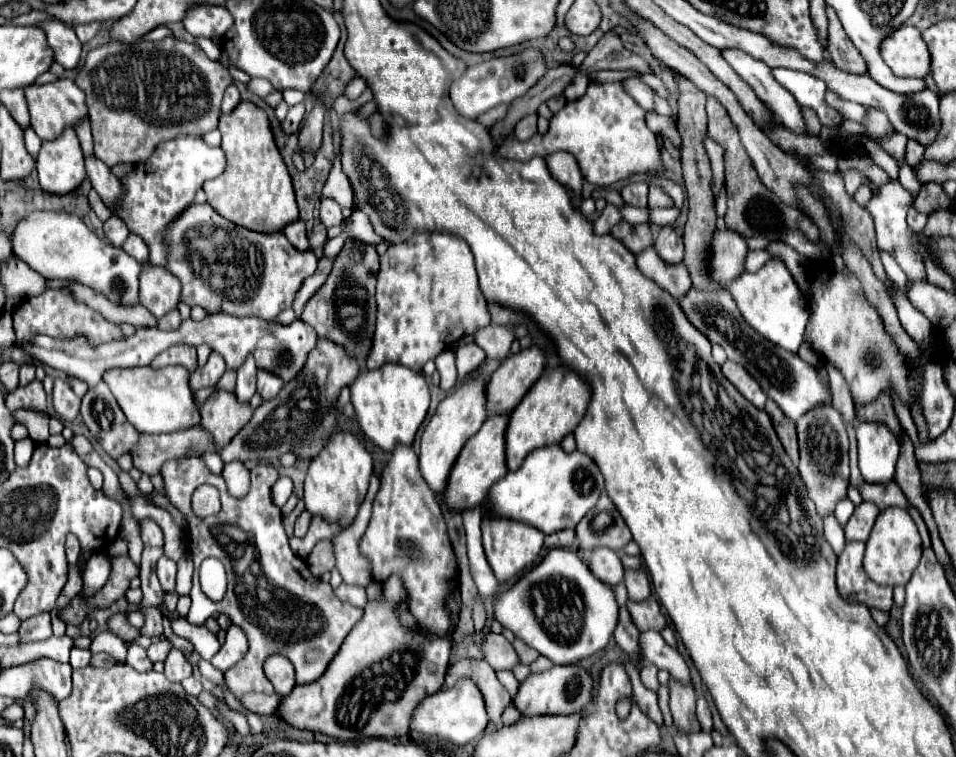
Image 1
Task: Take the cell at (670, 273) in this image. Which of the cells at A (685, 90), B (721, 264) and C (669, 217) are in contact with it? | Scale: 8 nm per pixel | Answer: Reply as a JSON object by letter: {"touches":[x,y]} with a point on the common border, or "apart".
{"A":{"touches":[688,273]},"B":"apart","C":"apart"}

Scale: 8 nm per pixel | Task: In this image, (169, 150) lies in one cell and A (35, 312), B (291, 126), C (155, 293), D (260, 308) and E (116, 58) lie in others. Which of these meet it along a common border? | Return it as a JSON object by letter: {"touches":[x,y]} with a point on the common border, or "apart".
{"A":"apart","B":"apart","C":{"touches":[156,265]},"D":{"touches":[166,227]},"E":{"touches":[165,142]}}

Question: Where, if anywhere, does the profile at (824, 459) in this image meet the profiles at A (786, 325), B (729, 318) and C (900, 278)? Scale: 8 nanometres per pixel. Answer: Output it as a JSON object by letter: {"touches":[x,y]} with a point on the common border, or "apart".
{"A":"apart","B":{"touches":[813,409]},"C":"apart"}

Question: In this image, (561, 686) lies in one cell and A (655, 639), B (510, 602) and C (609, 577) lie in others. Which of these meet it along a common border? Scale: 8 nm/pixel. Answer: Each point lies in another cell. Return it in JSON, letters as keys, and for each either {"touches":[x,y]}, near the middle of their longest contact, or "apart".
{"A":"apart","B":{"touches":[566,664]},"C":"apart"}

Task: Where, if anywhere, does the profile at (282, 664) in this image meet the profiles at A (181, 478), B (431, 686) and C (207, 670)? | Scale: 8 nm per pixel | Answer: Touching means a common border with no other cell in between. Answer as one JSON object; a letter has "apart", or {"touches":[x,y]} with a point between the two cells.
{"A":{"touches":[269,678]},"B":{"touches":[290,691]},"C":"apart"}

